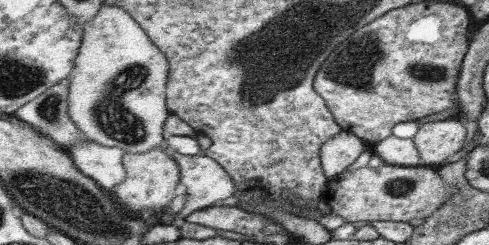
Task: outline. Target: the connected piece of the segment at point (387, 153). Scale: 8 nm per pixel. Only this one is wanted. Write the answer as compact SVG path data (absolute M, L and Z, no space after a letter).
M387 136L385 139L375 143L375 148L371 151L384 164L419 166L421 165L419 151L416 149L412 138L398 138Z

